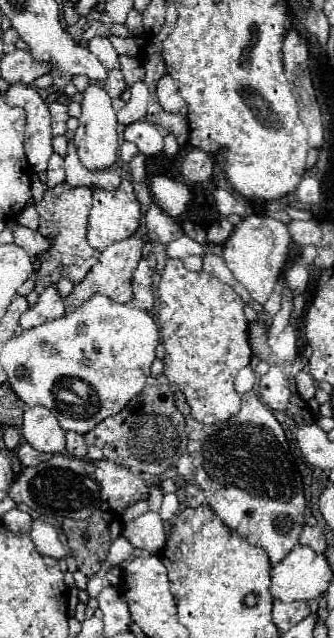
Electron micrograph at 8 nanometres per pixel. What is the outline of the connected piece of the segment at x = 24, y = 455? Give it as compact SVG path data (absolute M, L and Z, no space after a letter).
M23 444L23 446L17 450L17 454L19 454L19 460L21 460L23 466L37 466L39 462L45 462L45 460L51 458L51 454L37 452L37 450L31 448L29 444Z

